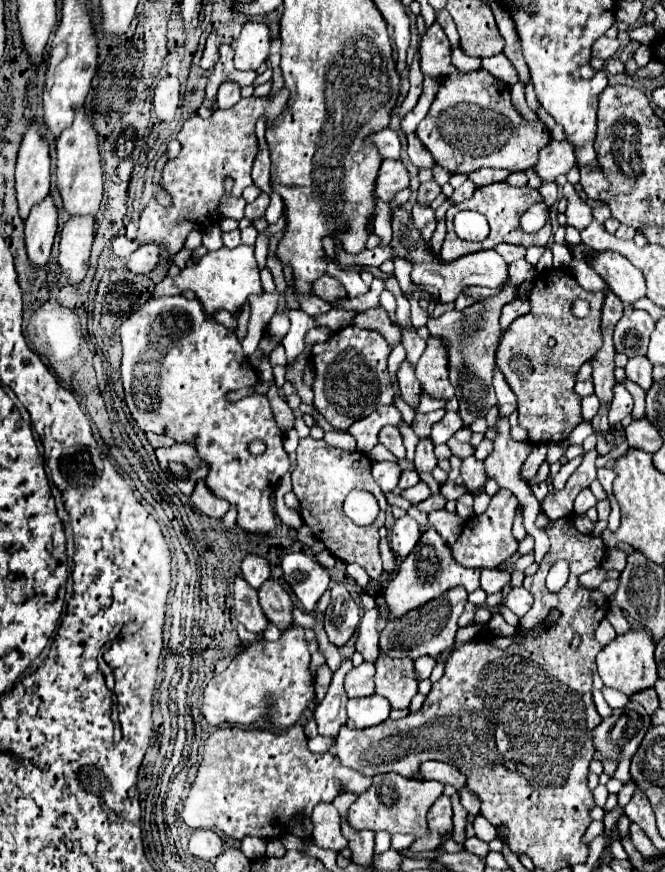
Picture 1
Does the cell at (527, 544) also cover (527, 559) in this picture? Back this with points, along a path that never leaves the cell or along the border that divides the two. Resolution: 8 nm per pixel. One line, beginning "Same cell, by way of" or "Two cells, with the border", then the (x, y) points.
Two cells, with the border (504, 571), (508, 566), (511, 566), (515, 562), (517, 562), (519, 558), (533, 551)

